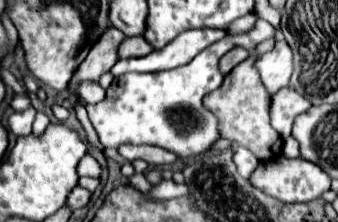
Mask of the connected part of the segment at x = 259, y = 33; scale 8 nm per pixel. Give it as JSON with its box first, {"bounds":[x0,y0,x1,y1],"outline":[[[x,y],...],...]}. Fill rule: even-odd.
{"bounds":[86,20,276,158],"outline":[[[258,20],[248,34],[226,36],[224,40],[214,42],[186,66],[178,66],[168,72],[154,72],[154,74],[132,72],[114,78],[104,100],[86,106],[90,114],[90,122],[98,132],[102,146],[116,150],[122,144],[134,144],[134,146],[150,144],[150,146],[166,148],[182,158],[206,152],[212,146],[212,142],[218,138],[218,122],[216,116],[202,106],[202,98],[204,94],[216,90],[224,80],[218,68],[220,58],[234,46],[256,48],[258,42],[274,36],[276,36],[276,28],[266,20]]]}

